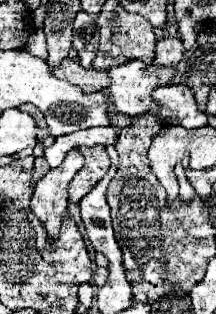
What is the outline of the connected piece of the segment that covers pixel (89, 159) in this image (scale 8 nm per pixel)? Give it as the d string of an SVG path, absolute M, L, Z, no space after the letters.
M92 147L92 149L80 149L84 155L84 167L70 183L70 203L80 203L82 197L94 189L94 185L104 177L104 173L110 169L110 157L104 147Z

